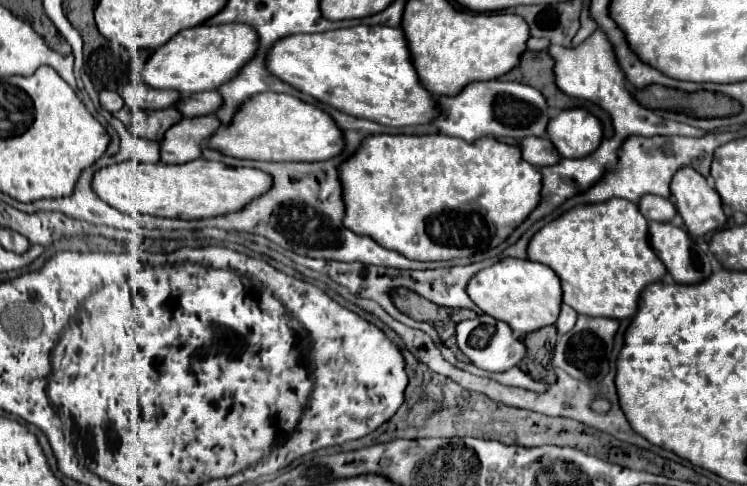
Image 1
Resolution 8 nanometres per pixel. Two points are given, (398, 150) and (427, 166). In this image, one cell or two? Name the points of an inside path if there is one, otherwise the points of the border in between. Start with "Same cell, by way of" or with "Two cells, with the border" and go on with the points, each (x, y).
Same cell, by way of (410, 169)

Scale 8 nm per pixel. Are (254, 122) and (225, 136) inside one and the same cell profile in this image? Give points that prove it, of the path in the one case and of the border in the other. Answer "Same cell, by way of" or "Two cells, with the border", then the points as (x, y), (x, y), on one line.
Same cell, by way of (241, 141)

